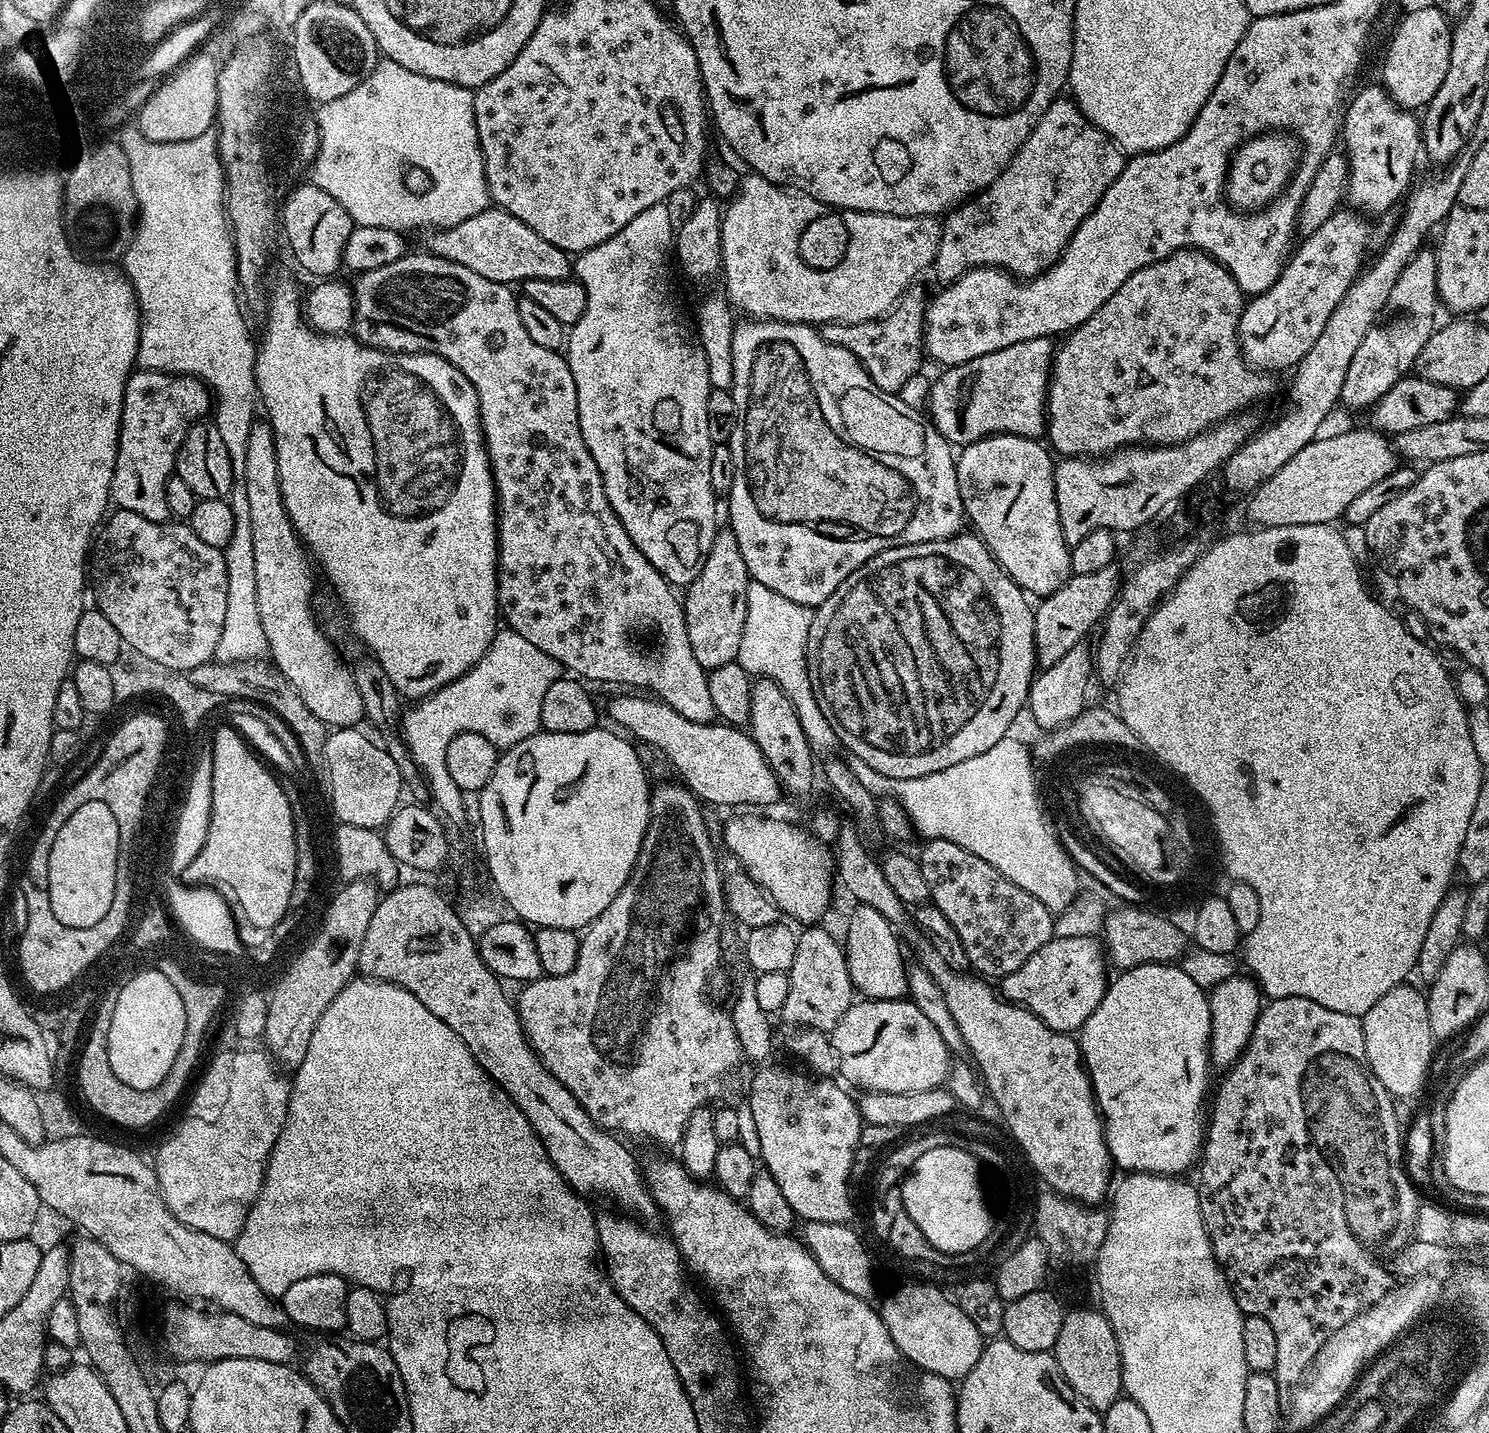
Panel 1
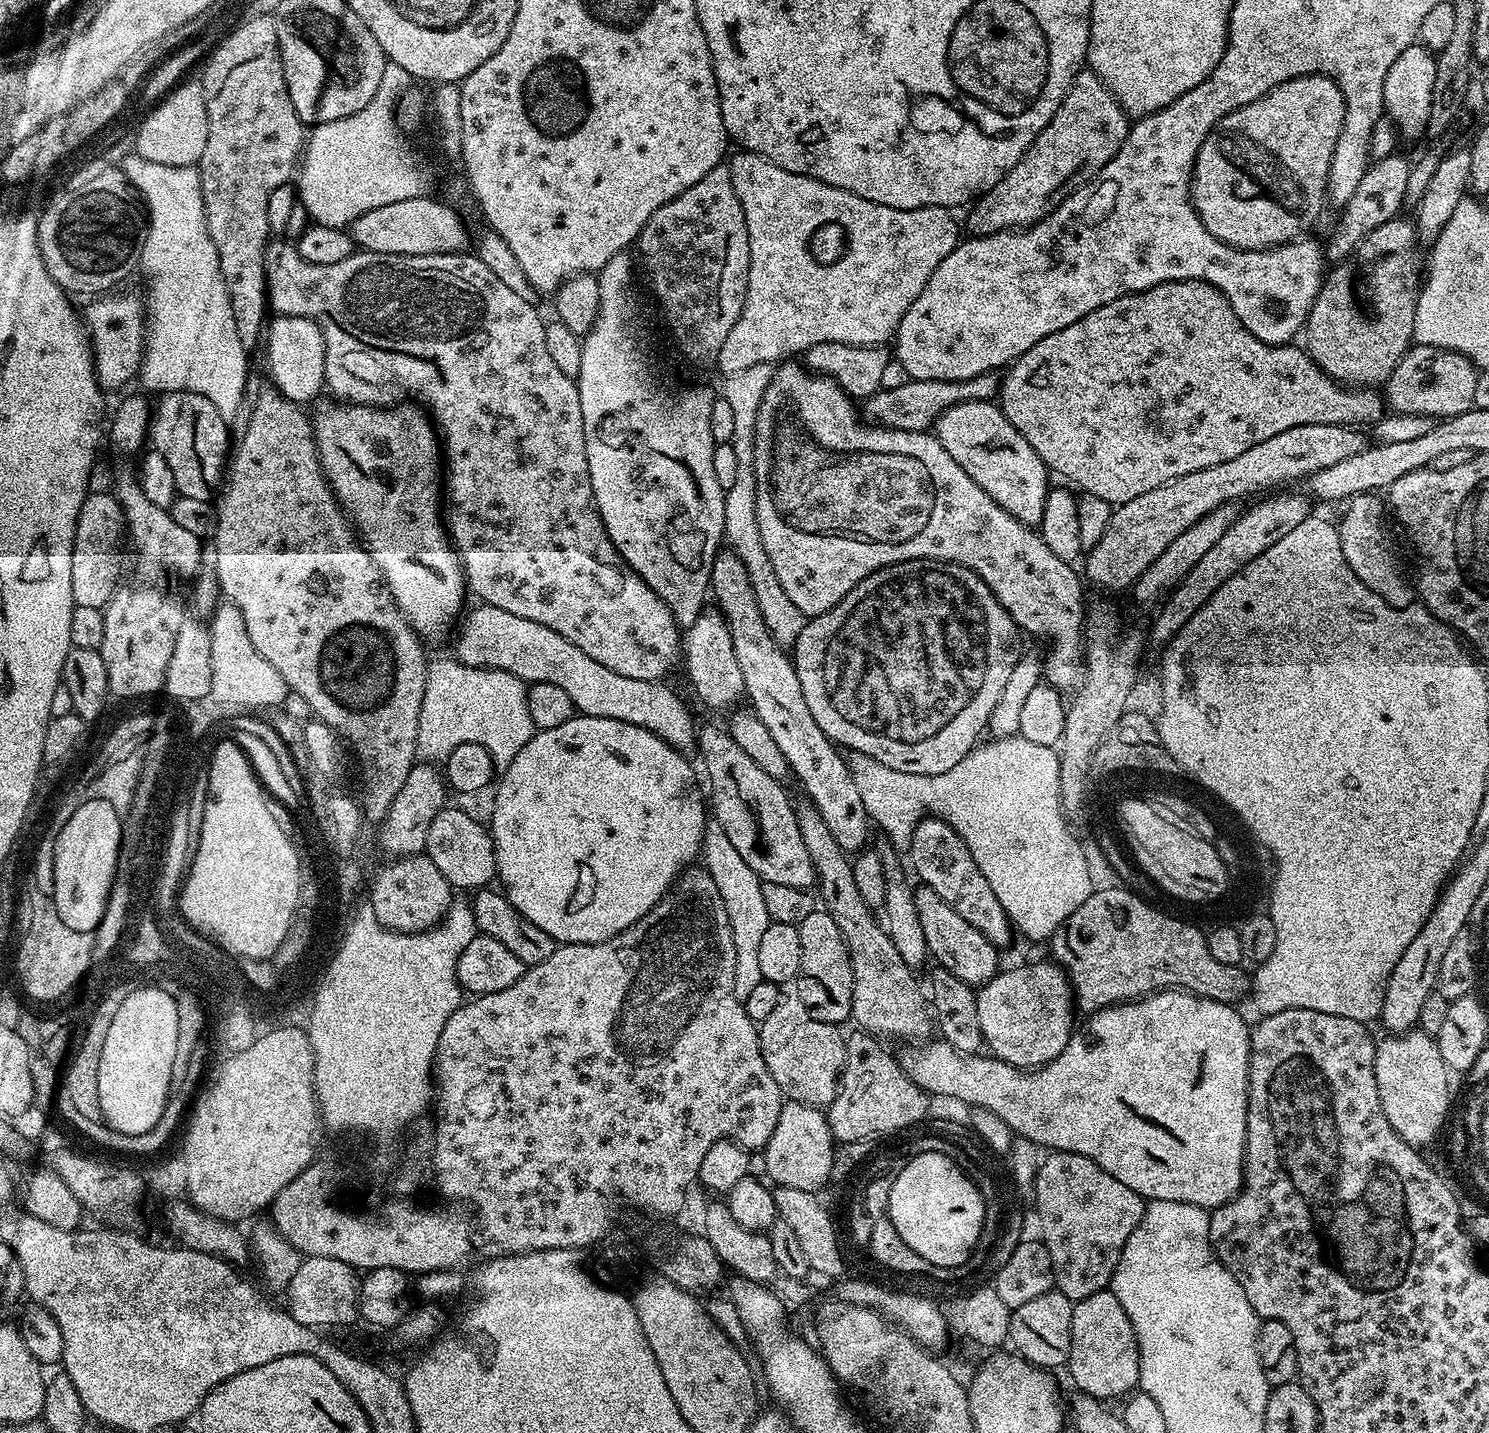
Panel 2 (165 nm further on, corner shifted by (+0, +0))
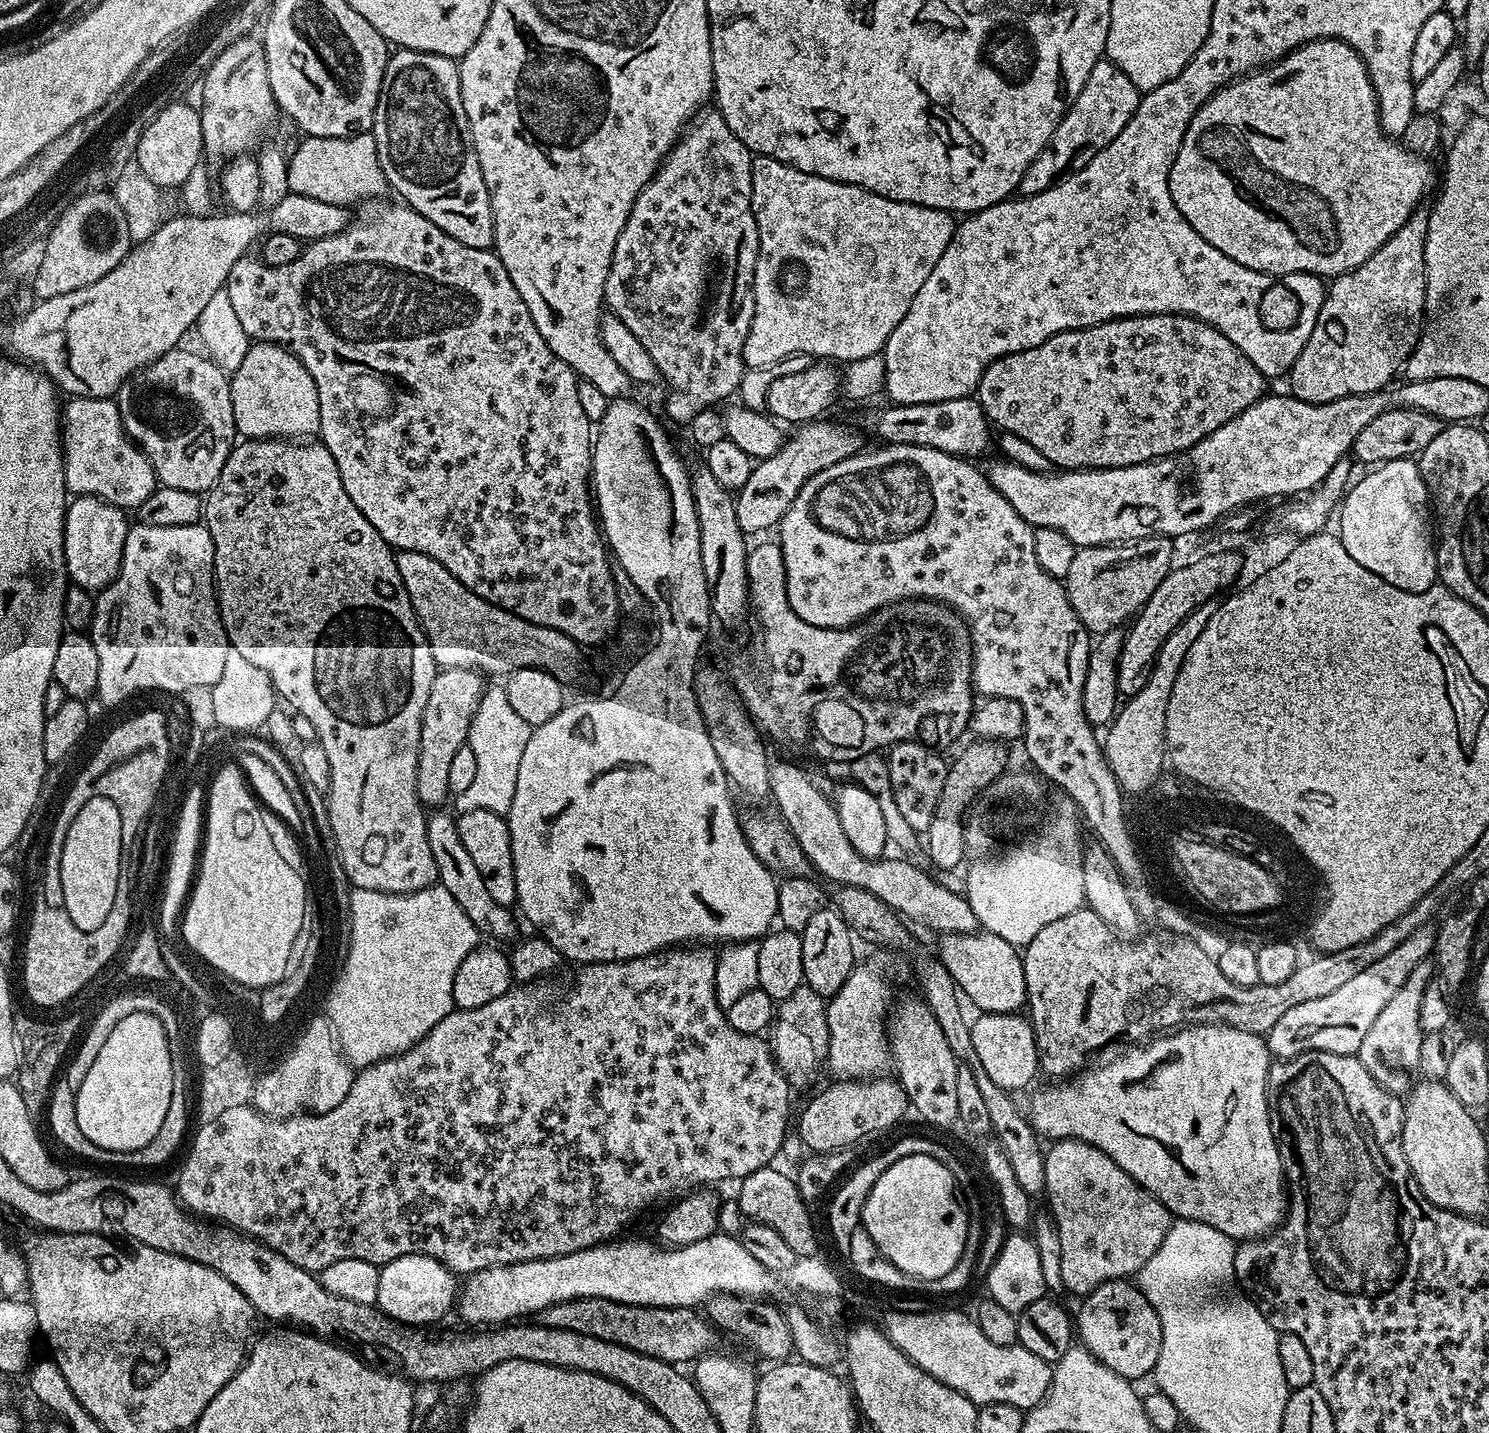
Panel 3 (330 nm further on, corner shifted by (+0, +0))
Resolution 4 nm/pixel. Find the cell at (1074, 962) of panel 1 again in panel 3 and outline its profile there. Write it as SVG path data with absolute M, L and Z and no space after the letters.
M986 1012L977 1015L971 1021L971 1027L976 1030L974 1051L982 1062L983 1069L990 1076L991 1081L1005 1090L1024 1088L1035 1076L1038 1076L1040 1059L1036 1053L1034 1030L1024 1014L1010 1012Z

